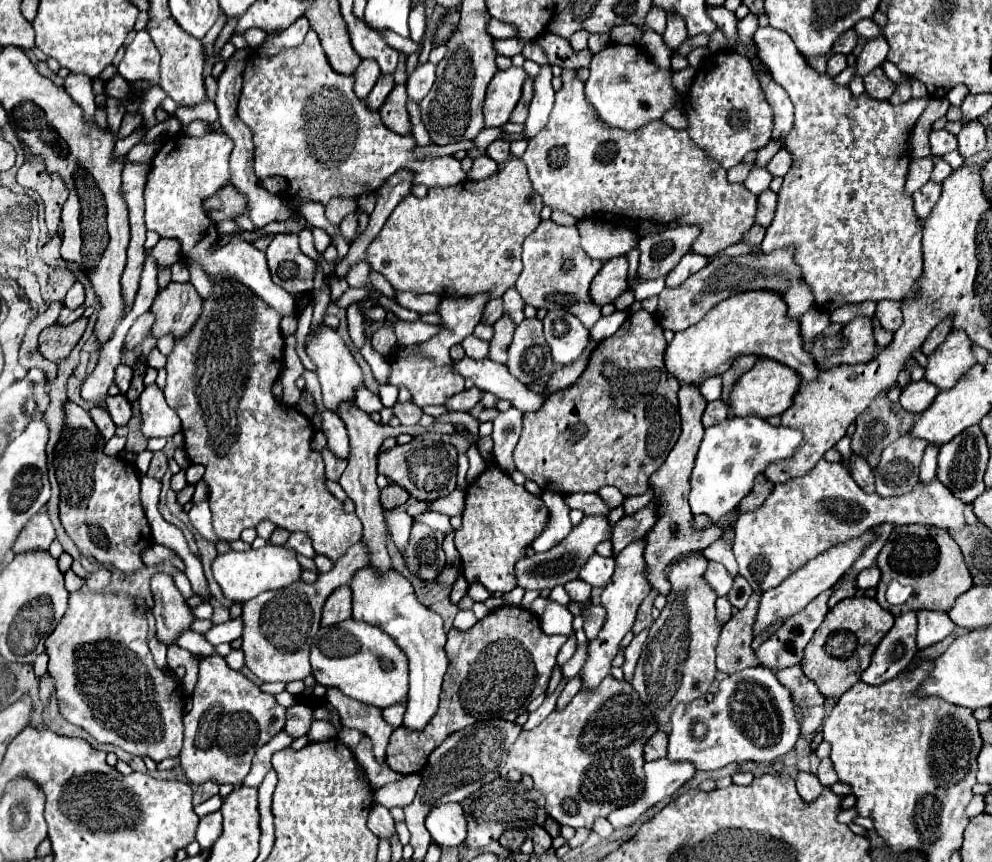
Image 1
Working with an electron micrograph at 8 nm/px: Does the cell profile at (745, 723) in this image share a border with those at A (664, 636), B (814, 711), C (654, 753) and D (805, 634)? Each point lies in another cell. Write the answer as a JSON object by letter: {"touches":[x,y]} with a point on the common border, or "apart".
{"A":{"touches":[677,706]},"B":{"touches":[793,701]},"C":{"touches":[667,745]},"D":{"touches":[766,667]}}

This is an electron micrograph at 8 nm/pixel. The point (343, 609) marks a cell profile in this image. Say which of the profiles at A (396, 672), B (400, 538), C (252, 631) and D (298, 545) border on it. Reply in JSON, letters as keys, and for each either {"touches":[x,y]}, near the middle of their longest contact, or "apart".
{"A":{"touches":[336,623]},"B":"apart","C":{"touches":[326,599]},"D":"apart"}

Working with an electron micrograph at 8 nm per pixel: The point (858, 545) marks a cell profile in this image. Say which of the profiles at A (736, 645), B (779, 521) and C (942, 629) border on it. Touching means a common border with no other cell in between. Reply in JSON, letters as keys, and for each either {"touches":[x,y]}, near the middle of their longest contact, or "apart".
{"A":{"touches":[755,615]},"B":{"touches":[815,557]},"C":"apart"}

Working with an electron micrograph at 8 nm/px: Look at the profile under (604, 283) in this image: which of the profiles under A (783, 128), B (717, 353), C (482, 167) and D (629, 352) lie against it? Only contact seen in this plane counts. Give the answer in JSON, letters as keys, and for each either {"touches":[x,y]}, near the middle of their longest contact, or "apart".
{"A":"apart","B":"apart","C":"apart","D":"apart"}

